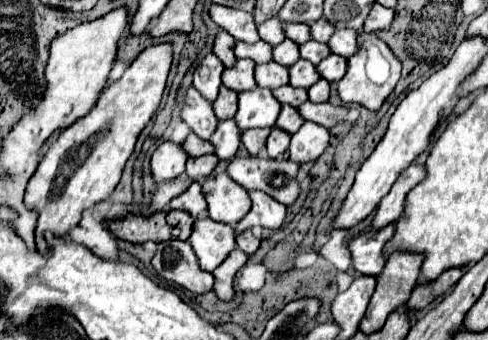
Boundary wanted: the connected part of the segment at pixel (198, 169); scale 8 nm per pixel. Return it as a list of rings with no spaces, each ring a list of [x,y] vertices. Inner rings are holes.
[[[203,155],[203,157],[189,157],[187,161],[187,175],[191,179],[197,179],[197,177],[209,177],[213,173],[213,169],[217,167],[219,163],[219,157],[215,155]]]

